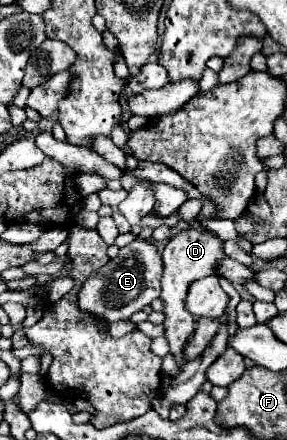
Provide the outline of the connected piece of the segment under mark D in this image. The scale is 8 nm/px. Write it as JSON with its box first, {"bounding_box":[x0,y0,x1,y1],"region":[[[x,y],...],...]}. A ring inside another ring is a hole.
{"bounding_box":[161,221,225,365],"region":[[[189,221],[189,227],[179,231],[173,239],[169,239],[167,247],[163,249],[163,263],[165,263],[165,271],[163,271],[163,279],[161,279],[161,299],[165,303],[163,313],[167,315],[165,325],[165,337],[169,341],[171,353],[175,355],[177,363],[181,365],[183,361],[183,345],[189,341],[189,337],[195,331],[195,317],[191,313],[187,313],[185,309],[185,295],[187,295],[187,287],[189,283],[213,275],[215,273],[215,265],[219,265],[219,261],[225,257],[223,253],[223,241],[219,239],[217,233],[209,231],[207,227],[203,227],[201,221]]]}

